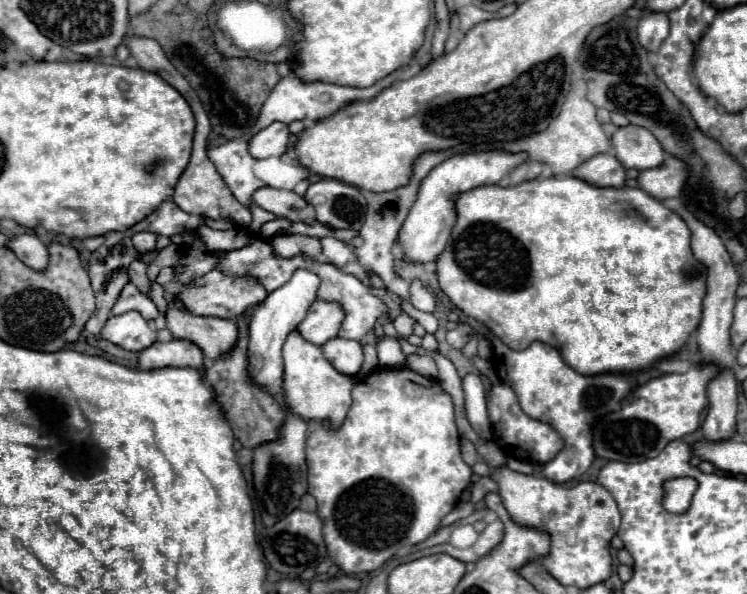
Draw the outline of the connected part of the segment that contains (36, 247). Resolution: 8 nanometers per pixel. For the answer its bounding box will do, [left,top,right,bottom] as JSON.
[9,234,49,272]

